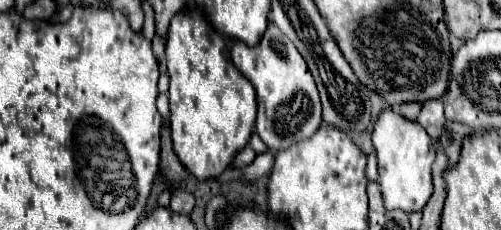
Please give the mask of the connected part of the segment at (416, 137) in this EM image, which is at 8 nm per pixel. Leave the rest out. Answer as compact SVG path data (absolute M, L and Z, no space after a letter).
M386 108L380 112L374 130L372 130L372 144L378 156L378 184L382 190L382 198L384 198L384 206L388 210L404 210L404 212L414 212L414 210L422 210L426 206L426 202L432 196L432 164L436 160L436 144L434 140L424 132L424 128L420 128L418 122L406 120L404 116L400 116L398 112L394 112L392 108Z

